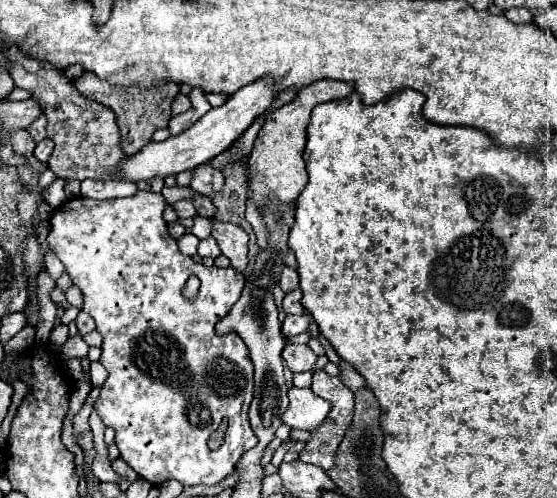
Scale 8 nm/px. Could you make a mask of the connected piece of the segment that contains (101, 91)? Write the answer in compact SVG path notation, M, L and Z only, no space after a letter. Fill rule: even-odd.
M84 72L76 82L74 82L76 90L90 100L96 100L104 106L108 106L114 114L116 114L116 124L120 128L120 136L122 136L122 152L126 156L136 154L142 146L146 146L152 140L152 134L160 128L168 126L168 120L172 118L170 114L170 106L174 102L174 98L180 94L180 86L174 82L166 82L166 84L158 84L152 86L150 90L140 90L140 88L122 88L122 86L114 86L108 82L102 82L98 78L94 78L94 74Z

